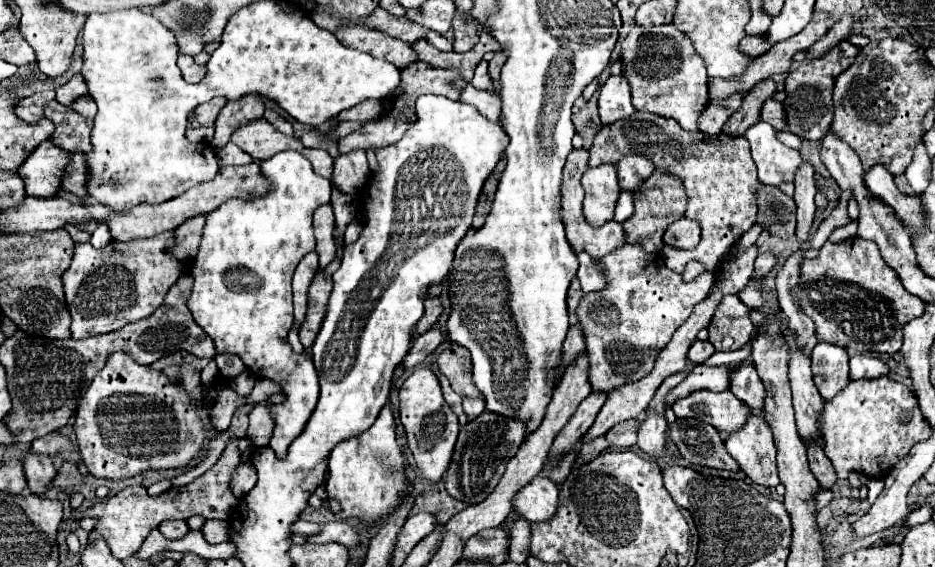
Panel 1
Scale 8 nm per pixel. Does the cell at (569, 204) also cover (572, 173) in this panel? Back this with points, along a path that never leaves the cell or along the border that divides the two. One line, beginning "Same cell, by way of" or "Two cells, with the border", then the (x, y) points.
Same cell, by way of (571, 189)

